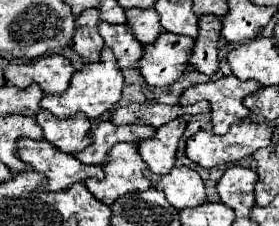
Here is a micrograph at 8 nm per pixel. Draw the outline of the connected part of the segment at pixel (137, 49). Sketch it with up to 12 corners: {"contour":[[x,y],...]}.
{"contour":[[100,23],[122,71],[138,67],[144,45],[130,27]]}

